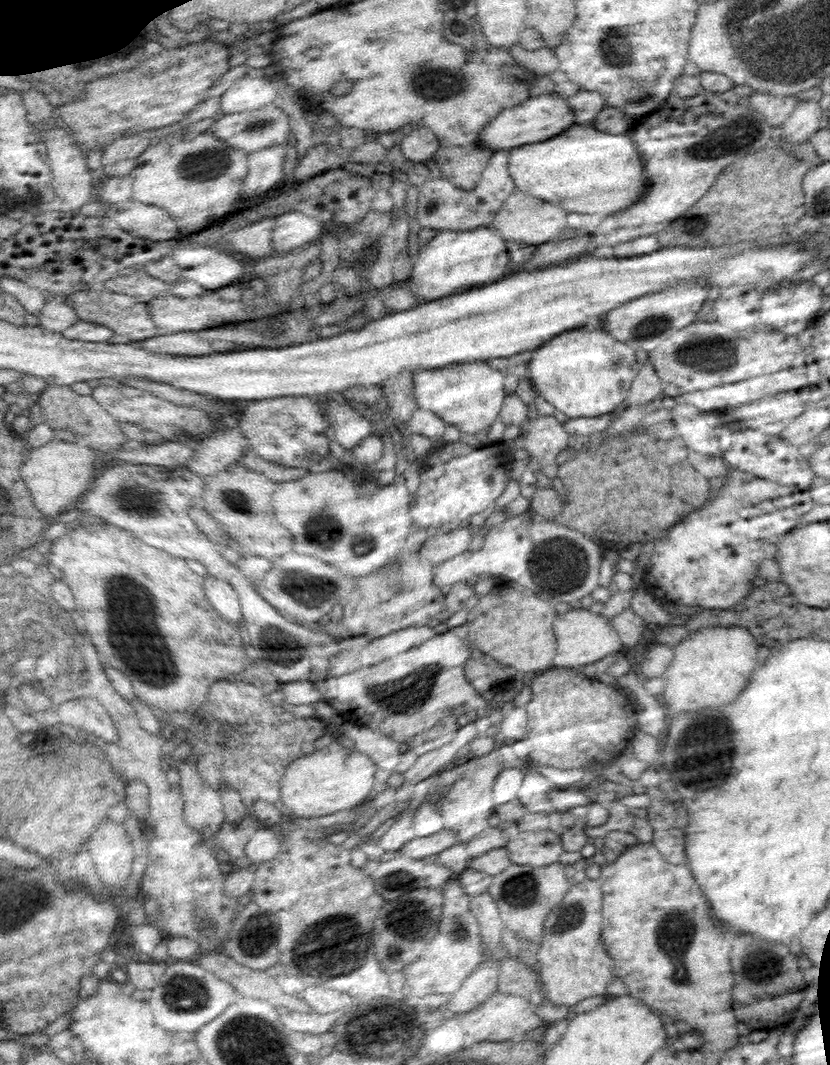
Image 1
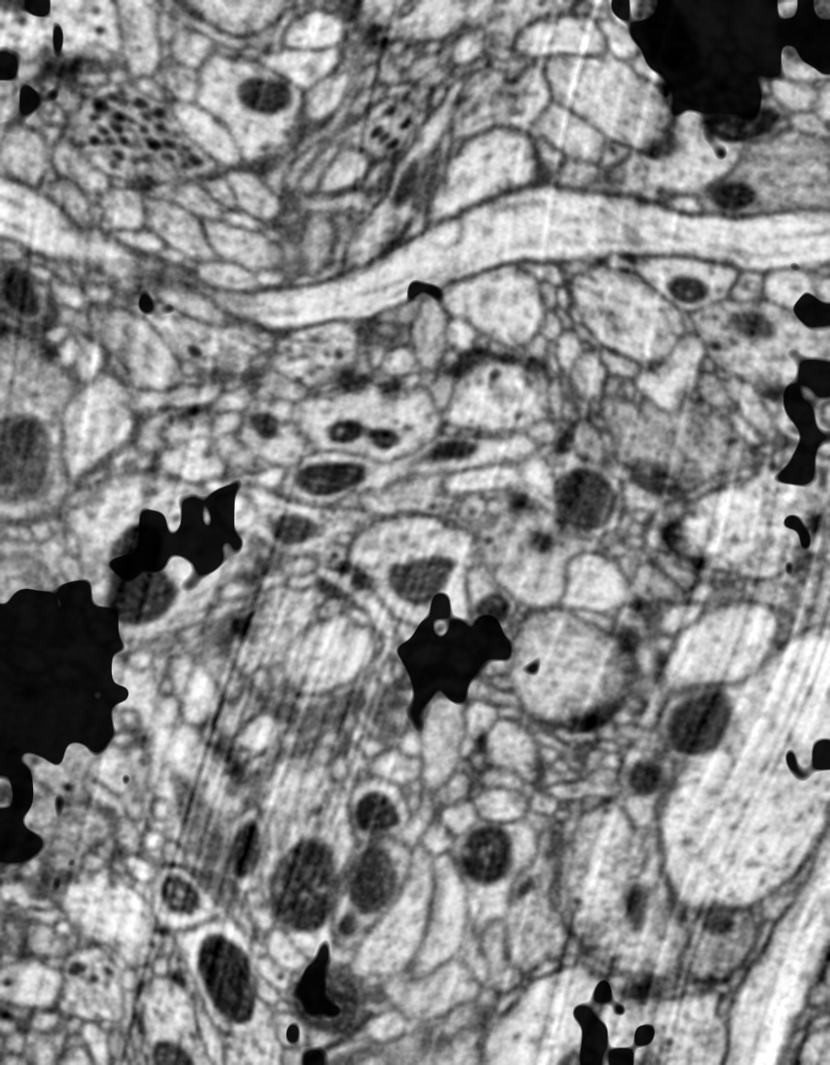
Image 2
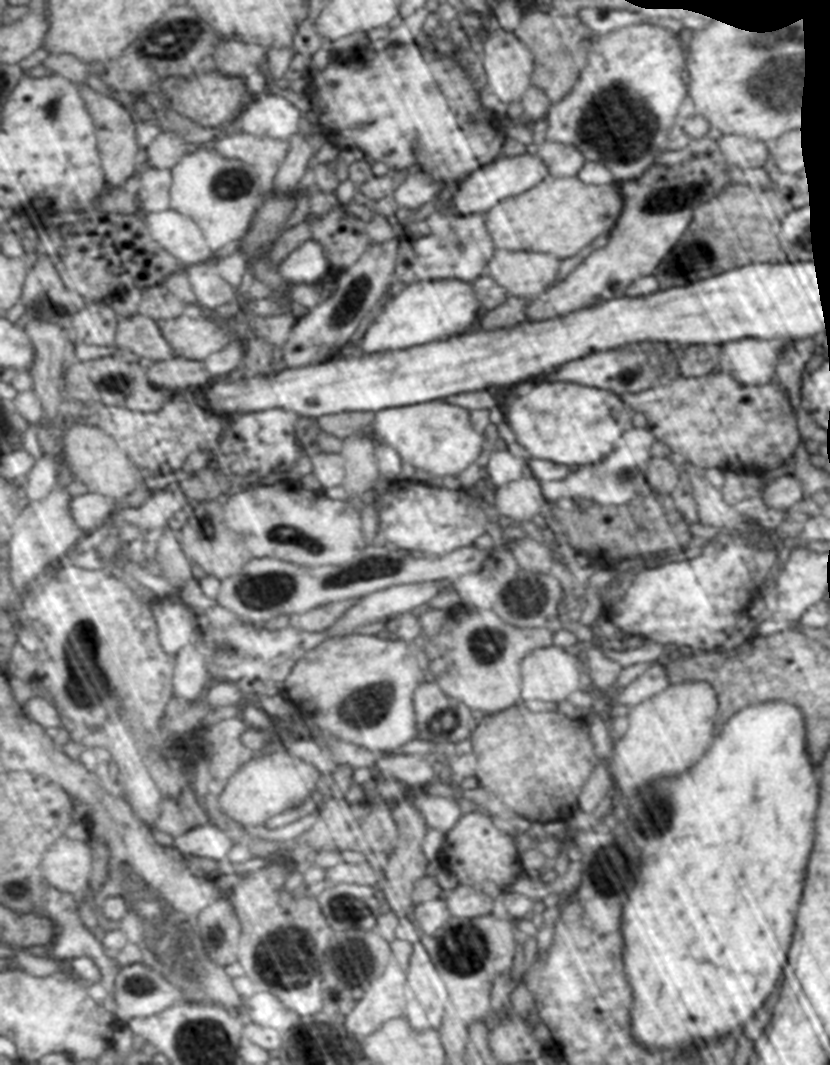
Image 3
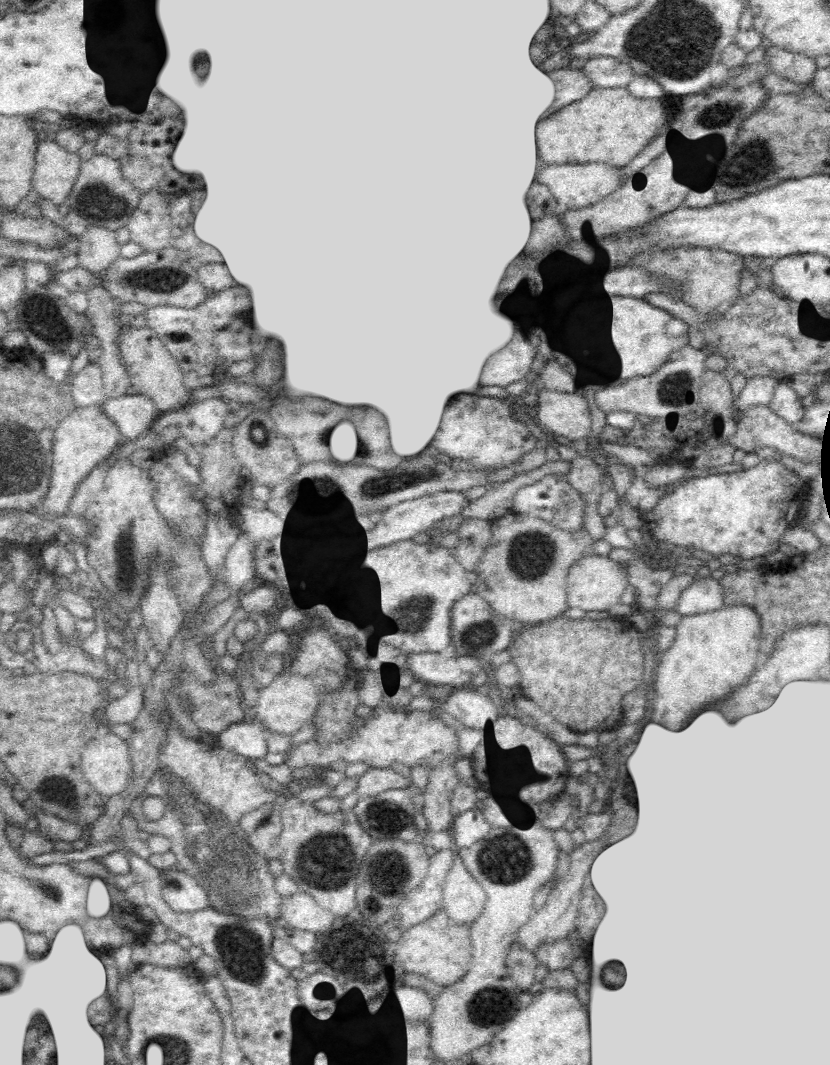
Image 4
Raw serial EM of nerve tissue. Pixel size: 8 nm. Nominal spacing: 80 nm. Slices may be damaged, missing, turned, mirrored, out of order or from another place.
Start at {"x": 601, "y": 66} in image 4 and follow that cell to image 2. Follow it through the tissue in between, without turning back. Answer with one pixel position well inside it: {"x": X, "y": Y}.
{"x": 620, "y": 41}

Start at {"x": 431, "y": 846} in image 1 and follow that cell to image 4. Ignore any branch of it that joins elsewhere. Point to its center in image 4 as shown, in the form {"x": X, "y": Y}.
{"x": 375, "y": 781}

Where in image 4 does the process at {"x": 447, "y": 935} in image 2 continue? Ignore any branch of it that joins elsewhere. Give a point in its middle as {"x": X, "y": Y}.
{"x": 463, "y": 898}

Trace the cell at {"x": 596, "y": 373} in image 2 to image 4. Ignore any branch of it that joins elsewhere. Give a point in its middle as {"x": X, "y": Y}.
{"x": 568, "y": 415}

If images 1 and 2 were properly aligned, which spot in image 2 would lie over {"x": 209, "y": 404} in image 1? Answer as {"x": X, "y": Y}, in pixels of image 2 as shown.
{"x": 252, "y": 336}

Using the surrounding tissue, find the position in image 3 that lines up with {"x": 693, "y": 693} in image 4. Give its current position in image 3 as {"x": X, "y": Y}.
{"x": 650, "y": 783}

